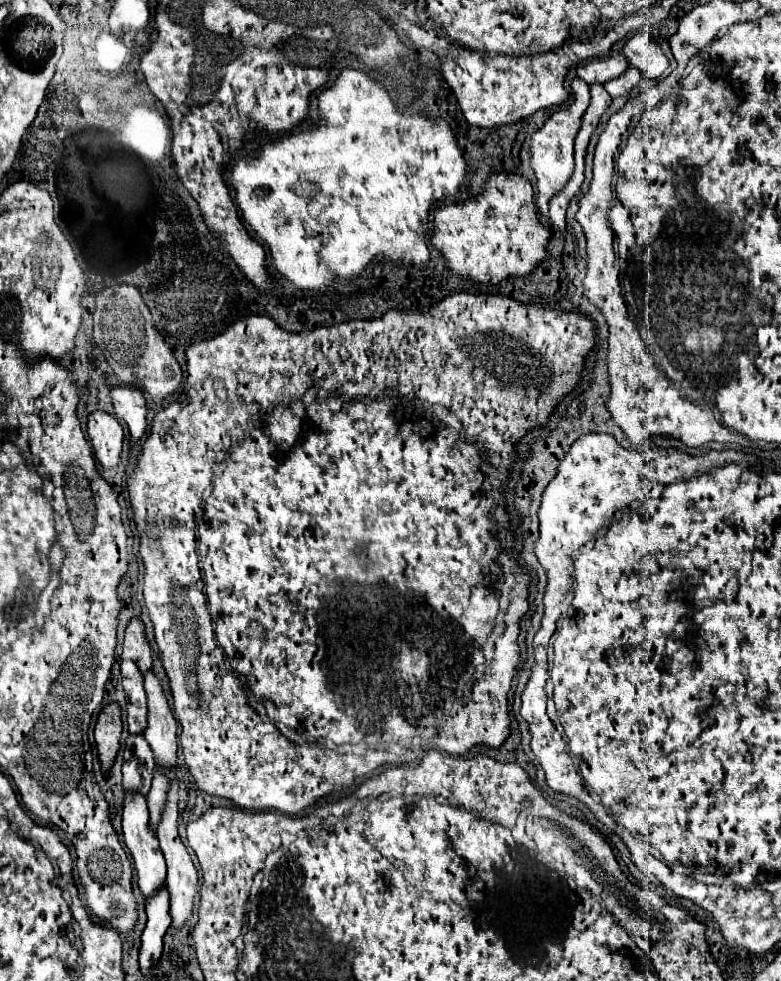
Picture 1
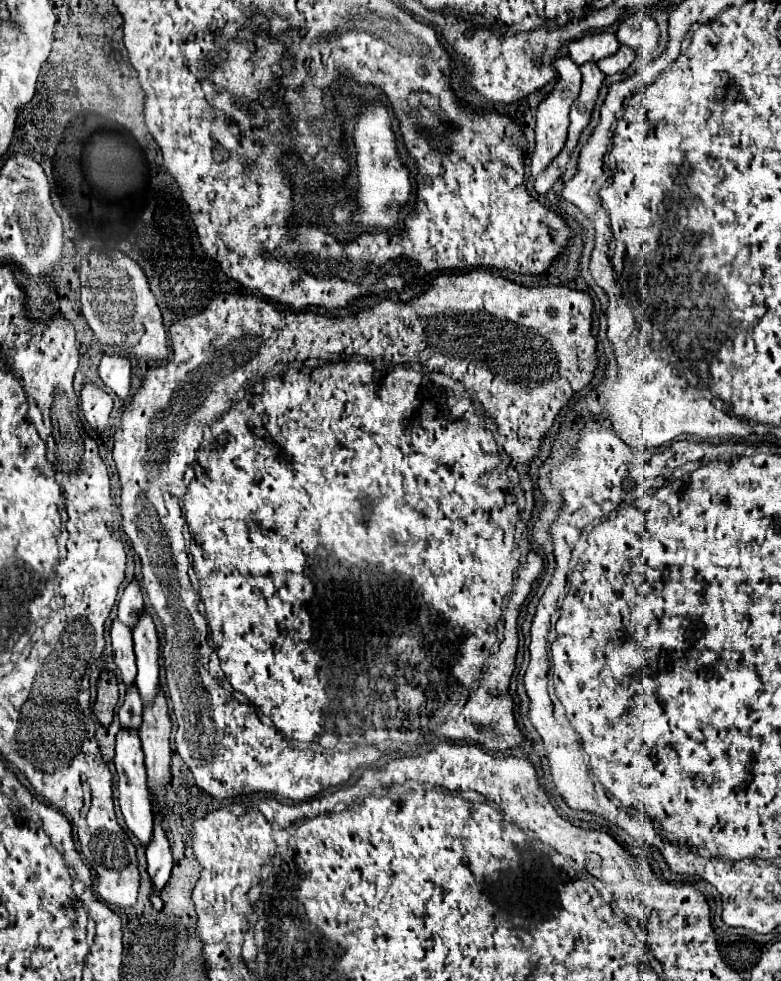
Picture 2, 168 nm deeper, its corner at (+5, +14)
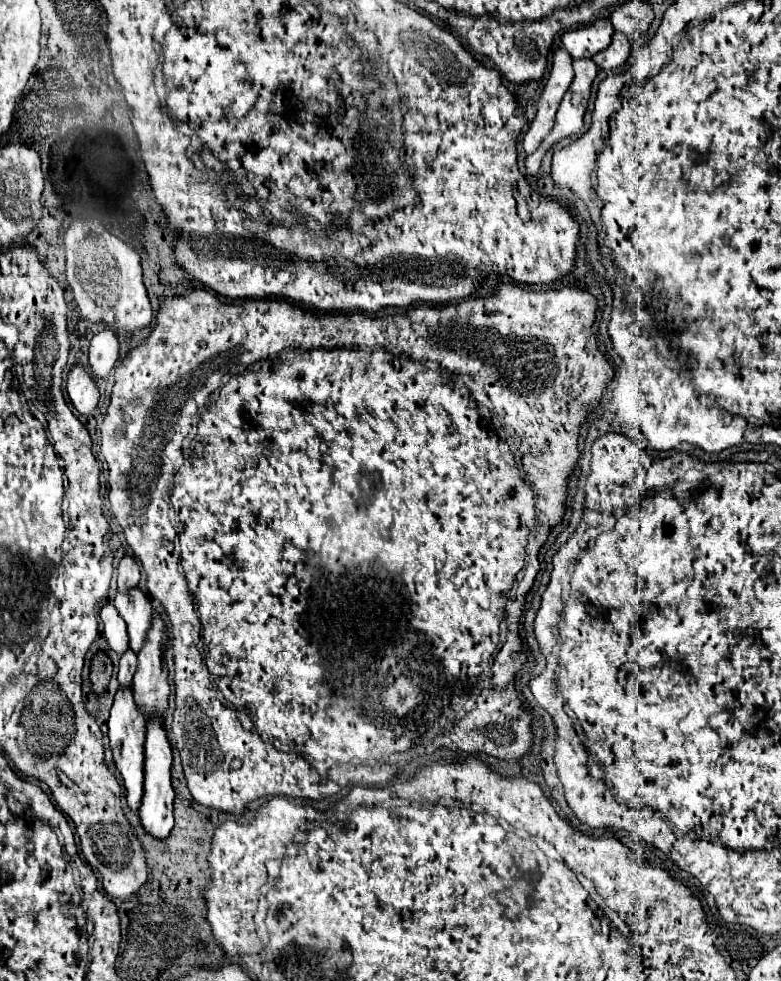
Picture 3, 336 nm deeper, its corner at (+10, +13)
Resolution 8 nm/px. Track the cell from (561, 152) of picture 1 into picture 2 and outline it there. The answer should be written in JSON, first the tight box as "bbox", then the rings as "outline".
{"bbox":[530,56,582,180],"outline":[[[566,56],[566,58],[558,58],[554,62],[556,70],[558,70],[558,82],[552,90],[552,94],[538,106],[538,114],[536,114],[536,148],[532,154],[532,166],[530,166],[530,178],[534,180],[536,176],[540,176],[540,172],[544,172],[548,168],[548,164],[562,152],[564,144],[566,144],[566,136],[568,136],[568,126],[570,126],[570,106],[574,104],[574,100],[580,94],[580,84],[582,84],[582,74],[578,70],[578,66]]]}

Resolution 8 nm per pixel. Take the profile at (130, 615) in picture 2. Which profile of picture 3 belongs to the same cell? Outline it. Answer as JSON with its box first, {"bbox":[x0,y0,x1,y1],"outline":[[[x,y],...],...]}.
{"bbox":[117,555,141,591],"outline":[[[123,555],[121,561],[119,561],[119,567],[117,567],[117,585],[121,591],[127,591],[135,585],[139,585],[139,577],[141,577],[141,569],[139,565],[135,563],[135,559],[131,555]]]}

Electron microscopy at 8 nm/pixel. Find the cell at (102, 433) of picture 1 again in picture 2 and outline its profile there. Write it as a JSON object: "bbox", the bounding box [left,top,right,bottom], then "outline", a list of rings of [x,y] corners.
{"bbox":[80,384,112,432],"outline":[[[86,384],[80,392],[80,408],[82,414],[86,418],[86,422],[96,430],[96,432],[104,432],[104,428],[108,426],[110,420],[110,412],[112,412],[112,398],[98,386],[94,384]]]}

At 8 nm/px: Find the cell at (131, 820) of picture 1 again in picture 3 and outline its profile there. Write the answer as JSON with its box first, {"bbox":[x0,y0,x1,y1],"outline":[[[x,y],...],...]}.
{"bbox":[107,687,145,811],"outline":[[[119,687],[115,693],[115,701],[111,707],[111,717],[107,721],[109,725],[109,739],[113,747],[113,759],[123,775],[123,783],[127,789],[127,803],[133,811],[139,809],[141,797],[143,797],[143,743],[145,743],[145,721],[143,713],[139,713],[139,705],[135,705],[135,699],[131,697],[131,689]]]}

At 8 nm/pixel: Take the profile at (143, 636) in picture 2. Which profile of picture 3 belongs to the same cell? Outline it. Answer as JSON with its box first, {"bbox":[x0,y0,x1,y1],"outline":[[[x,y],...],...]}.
{"bbox":[113,589,153,653],"outline":[[[131,589],[129,593],[119,593],[117,591],[113,603],[115,603],[119,615],[127,623],[131,649],[135,649],[139,653],[141,645],[145,641],[147,629],[151,625],[151,611],[153,611],[151,601],[147,599],[147,595],[141,589]]]}

